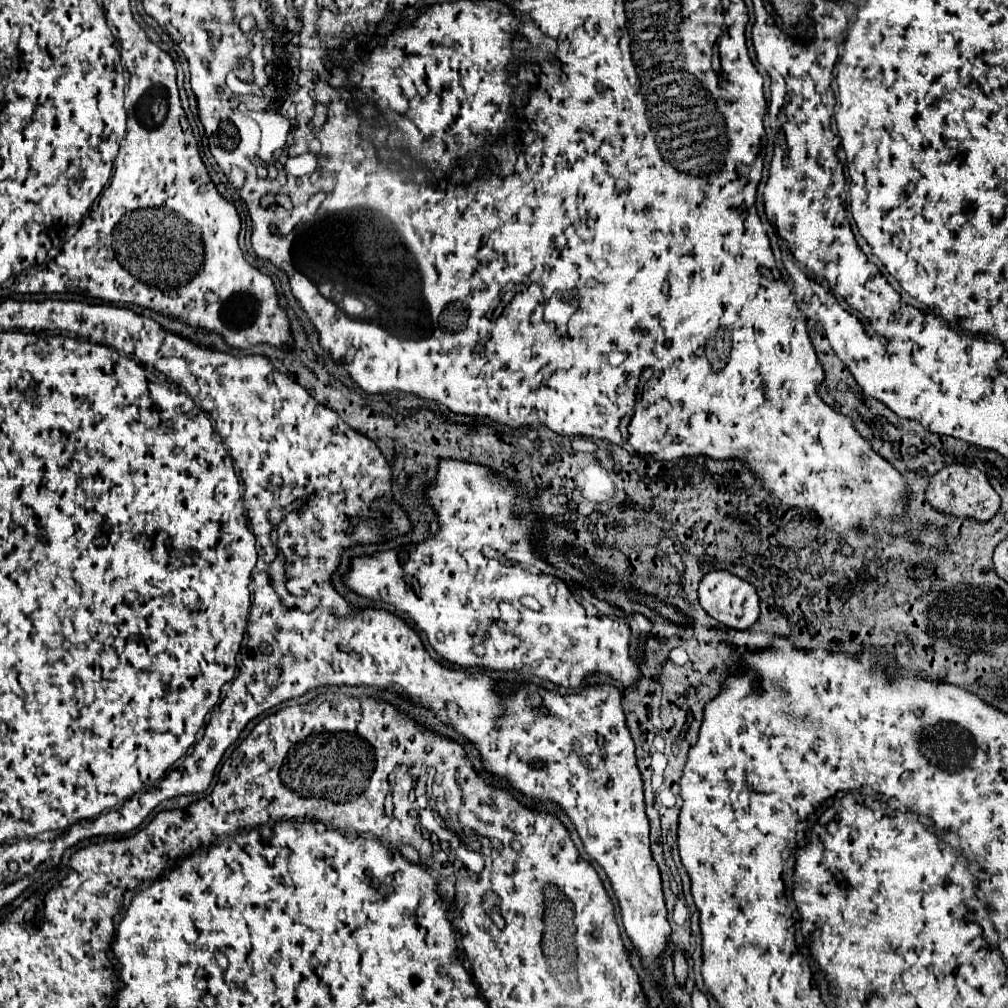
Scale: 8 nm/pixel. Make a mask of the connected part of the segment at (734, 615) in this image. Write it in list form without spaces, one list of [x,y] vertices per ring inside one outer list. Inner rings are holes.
[[[710,571],[710,573],[706,573],[700,581],[698,595],[700,595],[700,605],[704,607],[704,611],[710,617],[714,617],[718,623],[732,627],[732,629],[748,629],[760,615],[756,589],[748,581],[732,575],[730,571]]]

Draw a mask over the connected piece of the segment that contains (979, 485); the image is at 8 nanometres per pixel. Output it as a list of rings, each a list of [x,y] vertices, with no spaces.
[[[960,463],[944,467],[930,479],[930,485],[926,489],[926,499],[936,509],[942,509],[958,517],[974,517],[980,521],[988,521],[1000,507],[1000,497],[988,483],[986,475],[978,467],[966,467]]]

